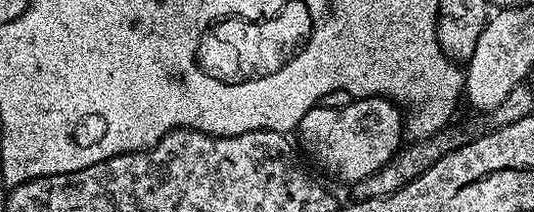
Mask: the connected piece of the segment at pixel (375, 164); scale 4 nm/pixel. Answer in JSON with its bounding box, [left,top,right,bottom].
[296,96,404,186]

